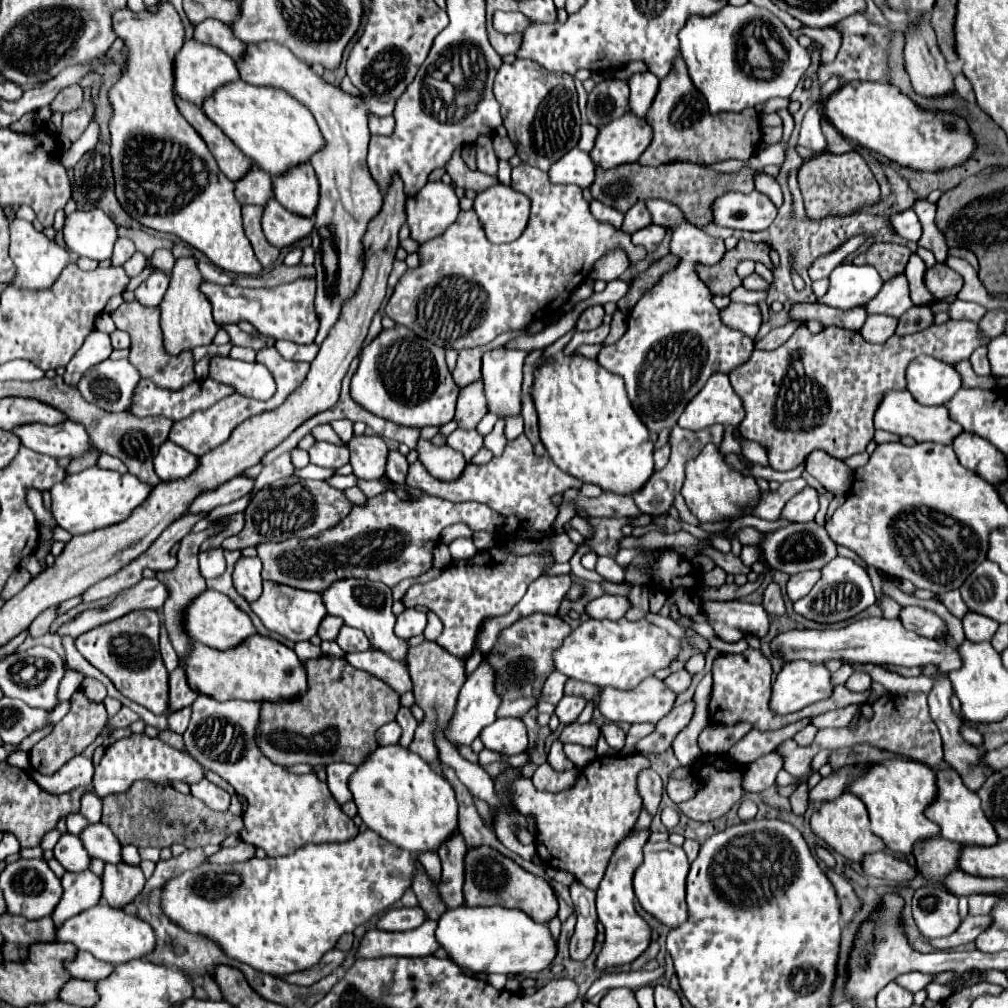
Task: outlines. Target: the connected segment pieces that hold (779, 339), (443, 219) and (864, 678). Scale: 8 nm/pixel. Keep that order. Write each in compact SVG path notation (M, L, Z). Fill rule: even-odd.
M792 321L792 323L786 323L784 327L778 327L778 329L772 329L764 339L756 341L756 349L776 349L780 347L788 337L792 337L792 333L804 323L800 321Z
M428 181L416 195L406 199L410 237L418 243L442 235L456 221L458 213L458 197L442 181Z
M854 673L848 681L846 681L846 689L854 691L854 693L864 693L868 691L872 685L872 679L868 673Z

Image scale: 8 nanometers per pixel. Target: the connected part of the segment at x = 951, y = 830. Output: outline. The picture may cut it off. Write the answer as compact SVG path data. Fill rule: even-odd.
M940 771L938 787L940 787L940 795L926 809L926 817L940 825L940 837L960 845L976 845L976 847L990 847L998 843L998 833L994 831L992 823L988 821L988 817L980 807L980 797L964 785L962 777L956 771Z

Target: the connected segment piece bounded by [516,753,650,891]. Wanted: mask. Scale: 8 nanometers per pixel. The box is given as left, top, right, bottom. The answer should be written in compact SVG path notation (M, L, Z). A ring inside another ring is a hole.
M640 753L602 757L580 771L574 787L560 793L542 793L534 789L530 779L516 779L516 807L530 809L538 821L536 851L542 863L572 873L582 885L596 891L616 843L640 815L642 799L636 791L636 775L646 767L650 761Z

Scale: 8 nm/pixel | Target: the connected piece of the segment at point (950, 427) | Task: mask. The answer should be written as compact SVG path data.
M890 391L888 395L884 395L884 399L882 399L882 403L874 415L874 427L896 433L900 437L910 435L916 441L936 441L942 445L952 445L952 441L962 433L962 427L950 419L946 407L920 405L910 395L910 391Z

